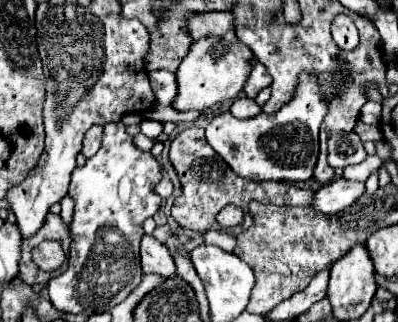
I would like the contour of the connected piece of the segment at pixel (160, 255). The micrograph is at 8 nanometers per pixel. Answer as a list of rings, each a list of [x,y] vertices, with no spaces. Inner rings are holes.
[[[144,235],[140,259],[142,259],[144,273],[154,273],[160,277],[172,277],[176,273],[174,261],[170,261],[170,253],[168,253],[166,245],[156,241],[152,235]]]

